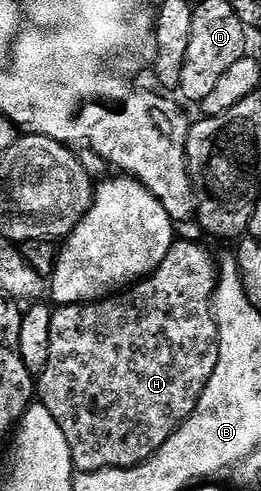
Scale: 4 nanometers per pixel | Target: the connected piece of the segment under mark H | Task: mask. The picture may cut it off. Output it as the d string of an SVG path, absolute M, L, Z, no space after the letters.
M179 239L155 272L133 286L92 304L63 304L53 309L52 350L48 366L37 377L36 396L64 430L78 472L135 468L152 458L196 410L218 361L213 309L218 277L218 265L208 249Z

